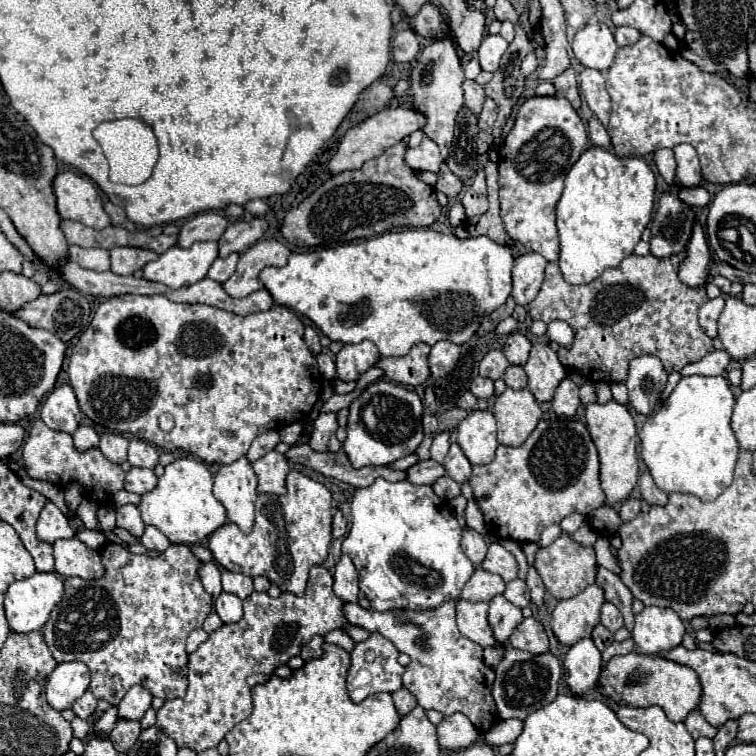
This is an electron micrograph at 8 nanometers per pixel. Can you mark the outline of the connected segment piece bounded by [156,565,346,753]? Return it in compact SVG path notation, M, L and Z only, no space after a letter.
M314 565L302 597L290 591L284 591L278 599L268 593L252 593L244 601L244 617L238 623L222 625L210 633L190 655L188 693L184 699L168 699L158 709L156 725L164 729L178 747L190 747L196 753L216 747L234 725L250 717L250 689L256 683L264 683L278 665L286 665L314 635L324 635L346 625L342 613L344 601L334 595L332 583L332 573L322 565Z

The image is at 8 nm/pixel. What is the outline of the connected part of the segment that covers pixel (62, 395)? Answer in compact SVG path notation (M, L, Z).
M70 385L56 387L40 405L40 417L54 431L74 433L76 427L80 425L82 411L78 407L72 387Z

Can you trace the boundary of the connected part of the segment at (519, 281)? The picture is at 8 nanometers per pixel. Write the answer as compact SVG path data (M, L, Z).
M526 253L516 259L512 269L512 297L516 303L526 305L538 295L546 265L548 261L538 253Z

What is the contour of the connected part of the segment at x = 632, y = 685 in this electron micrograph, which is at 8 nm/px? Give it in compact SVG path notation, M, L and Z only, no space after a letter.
M628 653L612 657L604 665L598 685L602 695L614 701L616 705L626 705L626 707L658 705L664 709L670 721L684 721L686 715L698 707L700 701L698 675L690 667L662 659L660 655Z

